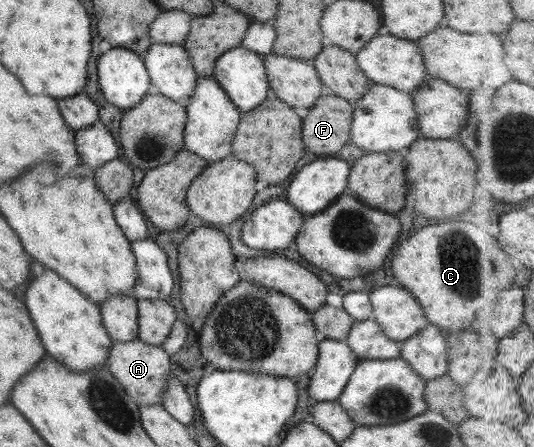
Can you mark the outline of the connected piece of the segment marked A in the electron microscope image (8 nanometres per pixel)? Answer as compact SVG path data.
M137 338L130 341L112 342L108 350L105 366L137 406L160 404L166 376L171 373L169 357L164 350L152 344L145 344Z

